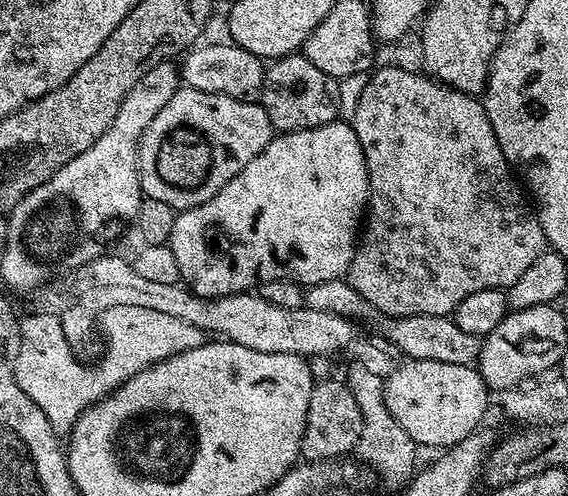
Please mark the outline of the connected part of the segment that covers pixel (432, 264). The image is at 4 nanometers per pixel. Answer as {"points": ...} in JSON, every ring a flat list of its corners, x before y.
{"points":[[385,66,378,67,369,75,367,85,363,85,363,93,359,93,359,105,355,105,355,117,351,120,355,129,355,137,359,137,359,145,363,149,363,157,369,174,369,202,367,214,363,219,363,230,360,232,357,248,353,251,353,260,347,276,349,284,371,305,383,315,448,315,471,293,479,293,479,289,495,289,500,291,515,285,519,277,531,264,535,257,547,250,543,225,537,220,536,210,531,206,514,168,505,160,503,149,499,149,499,141,495,141,495,129,491,129,491,121,485,112,484,102,476,95,468,95,454,87,448,87,438,79,430,79,416,70]]}

